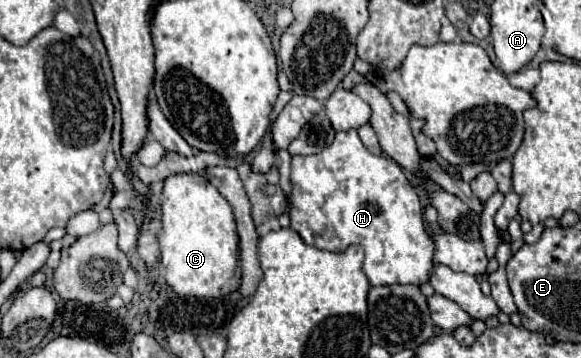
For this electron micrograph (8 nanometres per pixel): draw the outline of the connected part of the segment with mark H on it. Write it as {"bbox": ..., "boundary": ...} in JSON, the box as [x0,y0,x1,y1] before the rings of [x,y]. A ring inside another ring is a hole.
{"bbox":[289,129,435,287],"boundary":[[[349,129],[345,133],[337,133],[335,135],[335,141],[325,147],[321,153],[317,155],[295,155],[291,159],[291,185],[293,185],[293,191],[289,195],[289,201],[291,201],[291,227],[301,235],[301,239],[311,245],[311,247],[317,247],[317,249],[325,249],[325,251],[333,251],[333,253],[341,253],[345,251],[349,245],[361,245],[365,249],[365,275],[371,283],[371,287],[381,287],[381,285],[395,285],[395,283],[413,283],[413,285],[421,285],[421,283],[427,283],[429,281],[429,269],[433,267],[433,251],[435,251],[435,245],[433,245],[433,239],[429,237],[427,229],[425,229],[425,223],[423,223],[423,207],[421,207],[421,201],[415,193],[415,189],[411,187],[411,183],[407,181],[407,177],[403,175],[403,169],[391,159],[391,157],[385,157],[385,155],[373,155],[365,149],[365,145],[361,143],[359,135],[355,129]]]}

